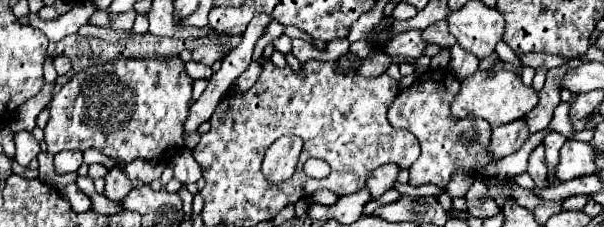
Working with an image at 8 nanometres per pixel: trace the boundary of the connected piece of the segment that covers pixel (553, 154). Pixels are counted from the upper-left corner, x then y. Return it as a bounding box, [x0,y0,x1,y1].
[544,131,568,185]

